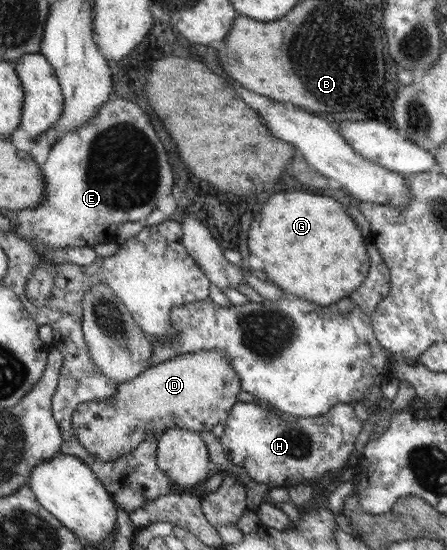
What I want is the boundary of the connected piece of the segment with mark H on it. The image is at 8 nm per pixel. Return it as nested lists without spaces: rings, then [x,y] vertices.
[[[237,400],[224,423],[220,442],[227,457],[243,467],[253,481],[288,487],[335,472],[341,469],[341,463],[345,467],[359,433],[361,423],[355,417],[353,404],[338,403],[324,416],[295,417],[295,421],[289,421],[258,404]]]

